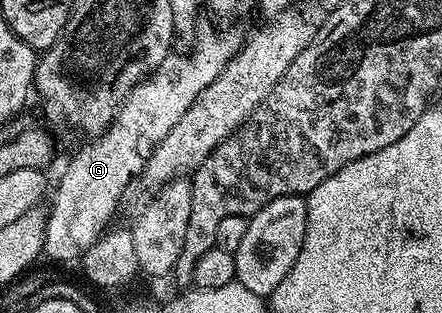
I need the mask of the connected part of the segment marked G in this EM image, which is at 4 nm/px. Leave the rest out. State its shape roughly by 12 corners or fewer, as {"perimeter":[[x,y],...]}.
{"perimeter":[[205,25],[75,151],[46,218],[77,262],[130,180],[237,55]]}

